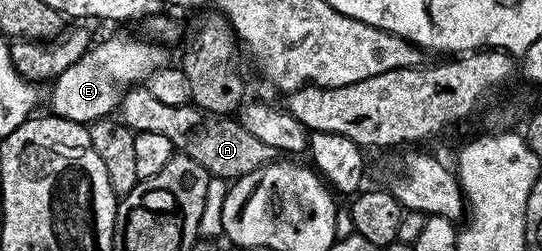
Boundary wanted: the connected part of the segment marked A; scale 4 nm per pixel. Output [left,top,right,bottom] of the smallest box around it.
[120,86,280,182]

